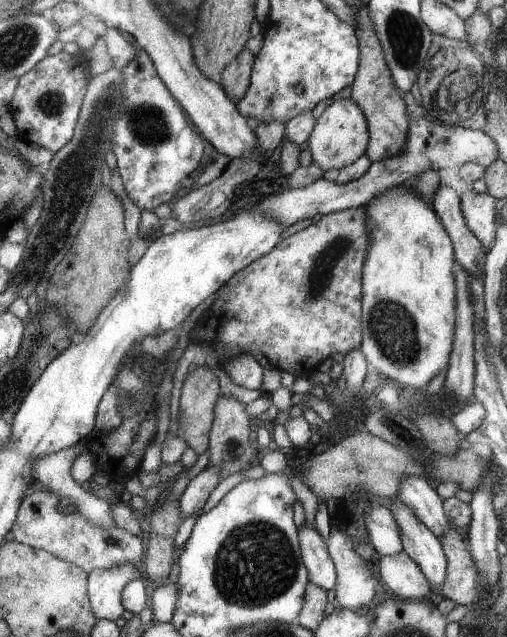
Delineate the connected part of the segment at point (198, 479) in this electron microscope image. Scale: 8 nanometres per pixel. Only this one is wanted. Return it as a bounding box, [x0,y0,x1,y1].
[179,466,221,517]

